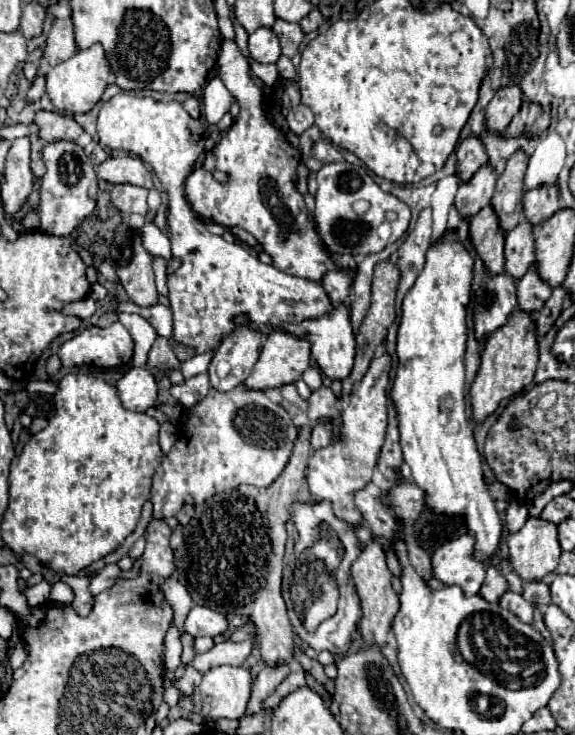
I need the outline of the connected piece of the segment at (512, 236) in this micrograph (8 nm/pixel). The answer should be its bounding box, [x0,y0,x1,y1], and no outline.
[505,221,533,277]

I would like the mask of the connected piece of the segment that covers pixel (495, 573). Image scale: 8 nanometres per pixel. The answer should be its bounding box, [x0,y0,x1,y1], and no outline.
[479,567,507,603]

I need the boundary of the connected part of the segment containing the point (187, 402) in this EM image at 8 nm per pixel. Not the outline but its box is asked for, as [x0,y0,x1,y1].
[171,373,209,407]

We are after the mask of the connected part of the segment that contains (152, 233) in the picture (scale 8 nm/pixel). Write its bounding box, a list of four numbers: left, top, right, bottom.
[141,223,172,260]

